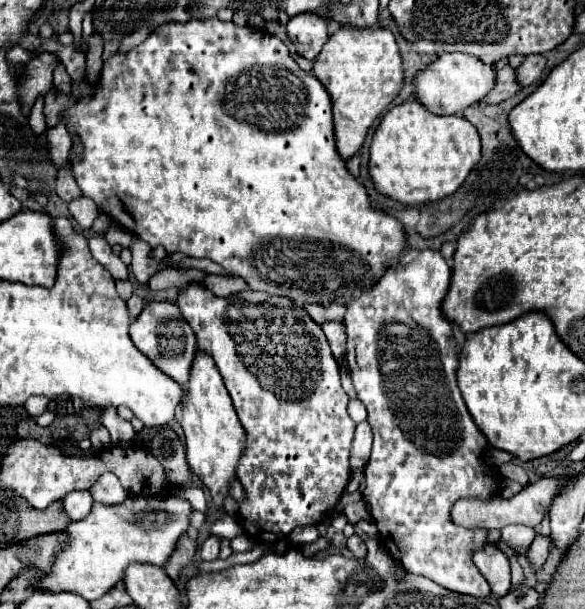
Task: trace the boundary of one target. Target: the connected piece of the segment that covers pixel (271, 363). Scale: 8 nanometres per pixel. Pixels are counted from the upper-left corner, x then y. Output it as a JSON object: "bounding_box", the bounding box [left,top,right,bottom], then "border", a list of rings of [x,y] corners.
{"bounding_box":[177,283,355,541],"border":[[[191,283],[187,289],[183,289],[179,293],[177,305],[183,313],[183,317],[187,319],[187,323],[193,327],[195,335],[197,335],[197,343],[199,347],[209,353],[215,363],[219,363],[219,371],[221,377],[225,381],[225,387],[233,399],[235,411],[239,415],[239,421],[247,433],[247,441],[245,441],[245,451],[241,455],[241,461],[237,465],[237,479],[243,485],[245,491],[245,499],[239,503],[239,515],[241,515],[241,529],[253,537],[253,523],[257,525],[255,529],[255,537],[261,541],[261,537],[273,537],[273,539],[281,539],[287,537],[295,527],[305,527],[305,525],[317,525],[321,521],[325,521],[327,513],[331,513],[337,505],[337,501],[341,499],[341,493],[345,491],[347,479],[349,479],[349,451],[351,451],[351,441],[353,441],[353,433],[355,433],[355,421],[351,421],[349,413],[347,413],[347,403],[349,397],[341,387],[341,379],[339,379],[339,367],[337,361],[331,353],[331,347],[323,335],[323,329],[307,315],[307,311],[303,307],[293,305],[291,299],[287,297],[275,297],[275,295],[265,295],[253,289],[245,289],[237,295],[229,295],[229,297],[217,297],[213,295],[209,289]]]}

